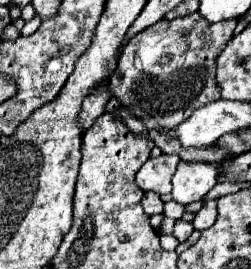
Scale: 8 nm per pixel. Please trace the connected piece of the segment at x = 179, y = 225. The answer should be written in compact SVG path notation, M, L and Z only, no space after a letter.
M178 220L176 222L176 226L174 226L174 236L176 236L176 240L178 242L186 242L188 240L188 236L194 232L194 228L192 228L192 224L190 222L184 222L184 220Z

